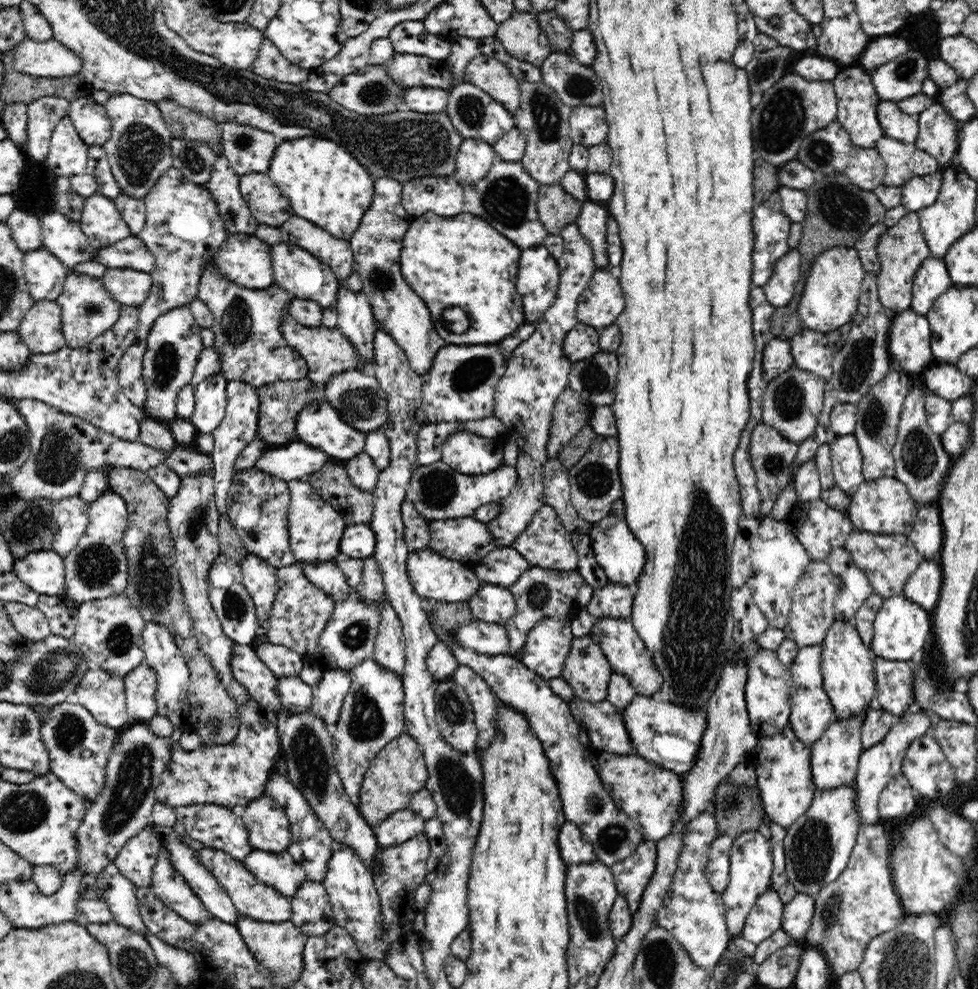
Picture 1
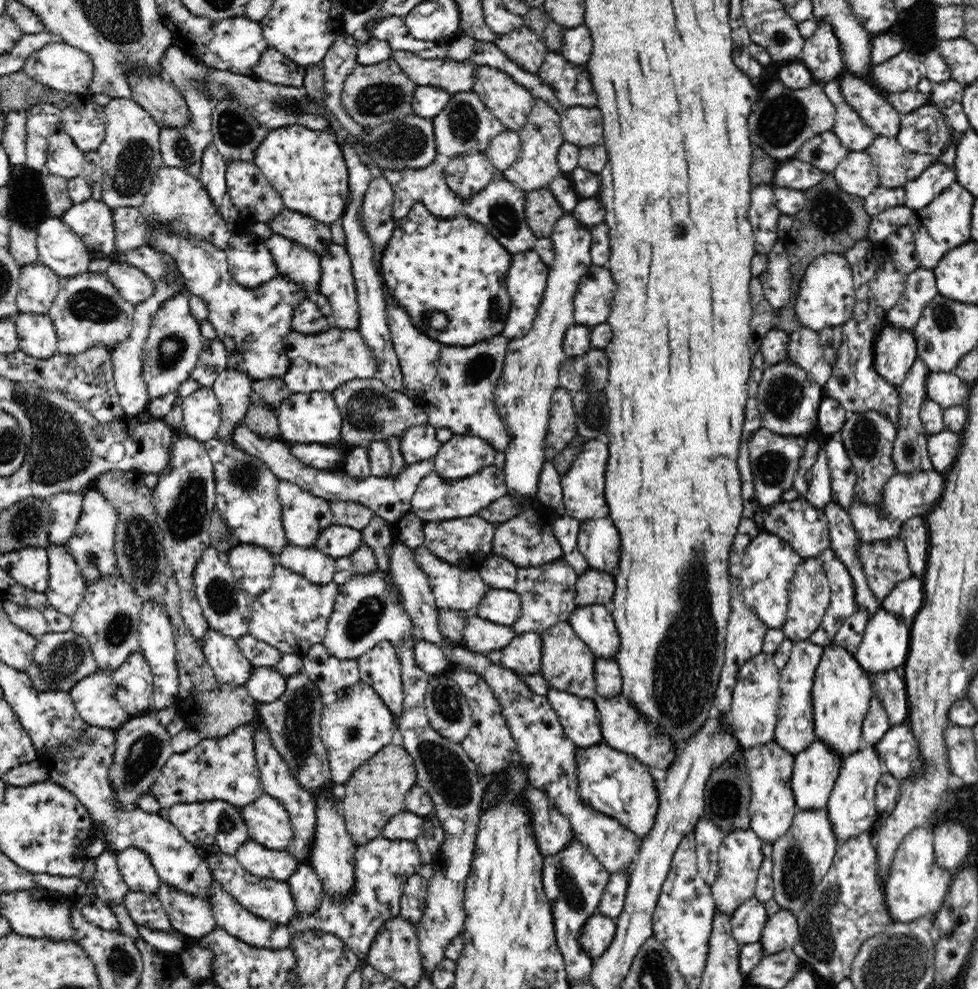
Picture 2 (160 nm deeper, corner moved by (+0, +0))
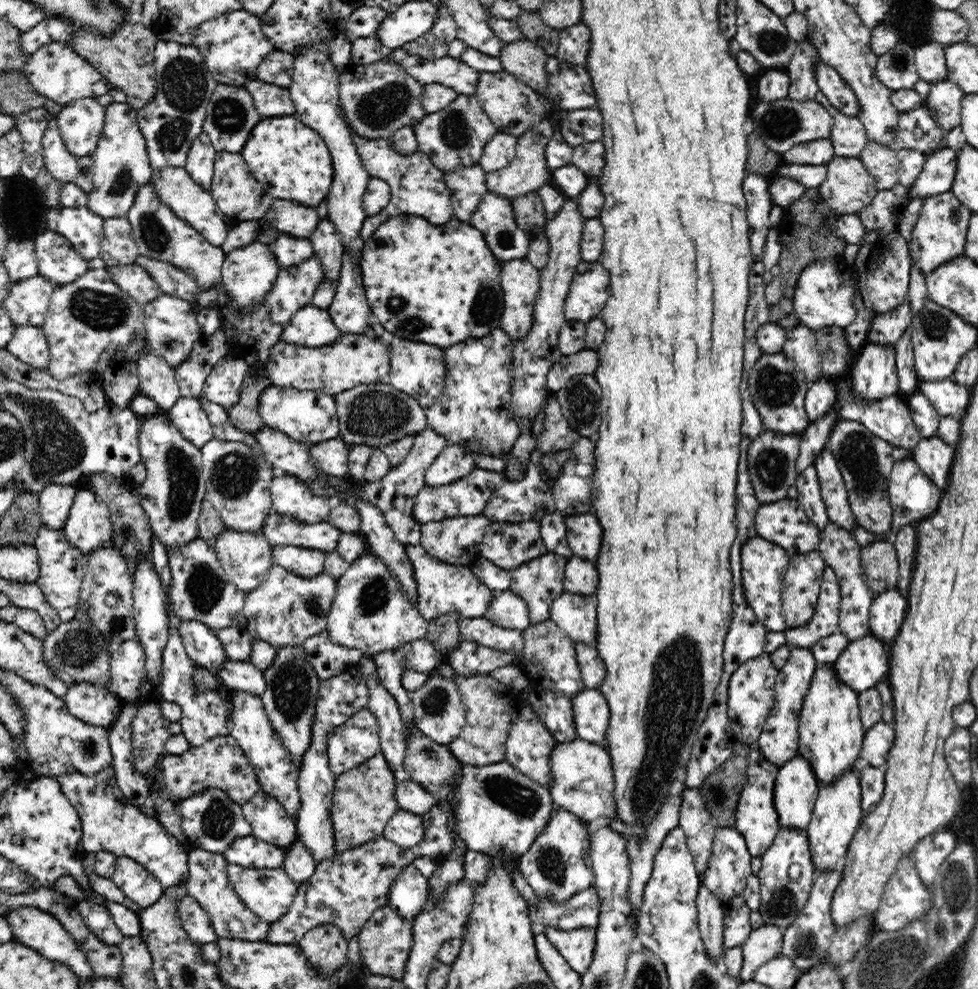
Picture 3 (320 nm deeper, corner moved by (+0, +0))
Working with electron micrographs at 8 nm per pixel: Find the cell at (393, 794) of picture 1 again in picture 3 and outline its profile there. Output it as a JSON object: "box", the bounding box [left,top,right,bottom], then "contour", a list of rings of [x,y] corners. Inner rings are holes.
{"box":[331,752,398,853],"contour":[[[382,752],[362,764],[339,774],[334,782],[333,806],[331,809],[332,835],[337,853],[360,846],[366,841],[383,836],[387,822],[398,810],[394,797],[394,773],[388,769],[388,763]]]}

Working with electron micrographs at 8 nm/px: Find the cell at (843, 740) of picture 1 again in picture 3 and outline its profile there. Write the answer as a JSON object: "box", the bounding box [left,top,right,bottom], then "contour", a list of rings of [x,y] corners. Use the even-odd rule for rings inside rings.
{"box":[772,756,819,829],"contour":[[[796,756],[785,762],[776,774],[772,796],[780,829],[806,829],[819,790],[818,779],[806,759]]]}

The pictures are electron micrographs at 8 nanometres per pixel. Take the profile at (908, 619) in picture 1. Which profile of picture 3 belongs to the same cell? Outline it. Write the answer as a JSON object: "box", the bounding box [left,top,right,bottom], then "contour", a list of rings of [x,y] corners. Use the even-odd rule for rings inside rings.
{"box":[832,633,889,693],"contour":[[[866,633],[842,650],[832,668],[838,679],[856,693],[869,690],[887,677],[889,646],[880,645],[876,637]]]}

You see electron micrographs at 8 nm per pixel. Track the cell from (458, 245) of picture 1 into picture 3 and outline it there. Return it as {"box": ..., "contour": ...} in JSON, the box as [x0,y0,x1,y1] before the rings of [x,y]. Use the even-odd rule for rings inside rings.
{"box":[359,215,503,350],"contour":[[[401,215],[390,218],[370,238],[364,239],[360,256],[359,272],[362,289],[366,292],[366,302],[388,338],[418,341],[445,350],[458,342],[468,341],[469,338],[482,338],[501,327],[501,285],[490,284],[492,292],[486,294],[488,298],[476,298],[476,290],[480,290],[480,282],[500,282],[503,264],[488,249],[482,234],[467,222],[459,222],[453,218],[446,225],[434,226],[418,216]]]}

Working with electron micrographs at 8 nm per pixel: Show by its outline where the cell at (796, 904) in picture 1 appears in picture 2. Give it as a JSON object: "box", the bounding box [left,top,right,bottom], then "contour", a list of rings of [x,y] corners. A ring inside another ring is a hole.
{"box":[758,911,798,957],"contour":[[[778,911],[764,924],[758,943],[762,945],[763,957],[772,956],[792,948],[798,936],[796,915],[790,911]]]}

